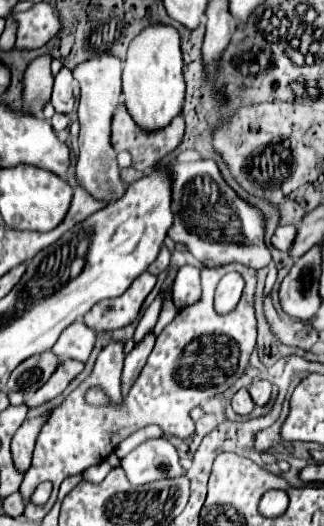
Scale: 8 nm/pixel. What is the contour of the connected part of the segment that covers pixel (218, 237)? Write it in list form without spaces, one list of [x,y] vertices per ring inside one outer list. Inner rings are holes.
[[[199,159],[193,163],[173,161],[169,163],[169,171],[171,211],[175,219],[167,235],[175,243],[183,243],[205,267],[237,261],[247,267],[261,269],[271,263],[271,249],[263,241],[263,215],[241,197],[233,195],[233,189],[221,179],[219,167],[213,159]],[[185,187],[189,187],[189,205],[185,205]]]

